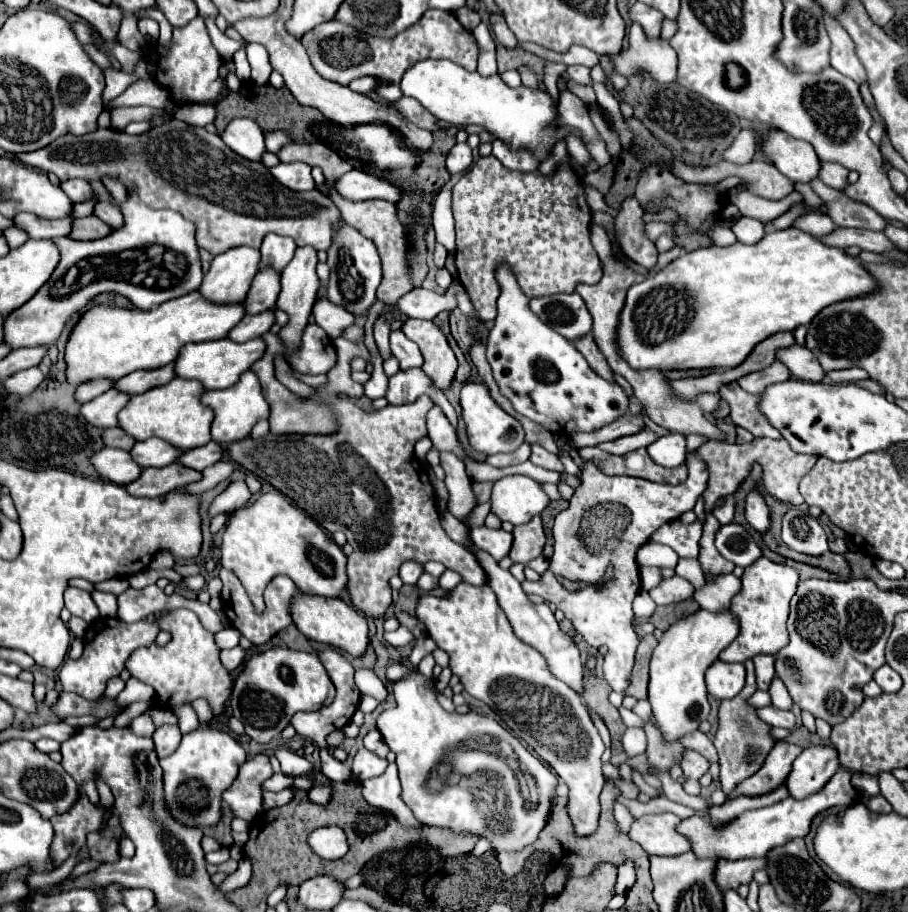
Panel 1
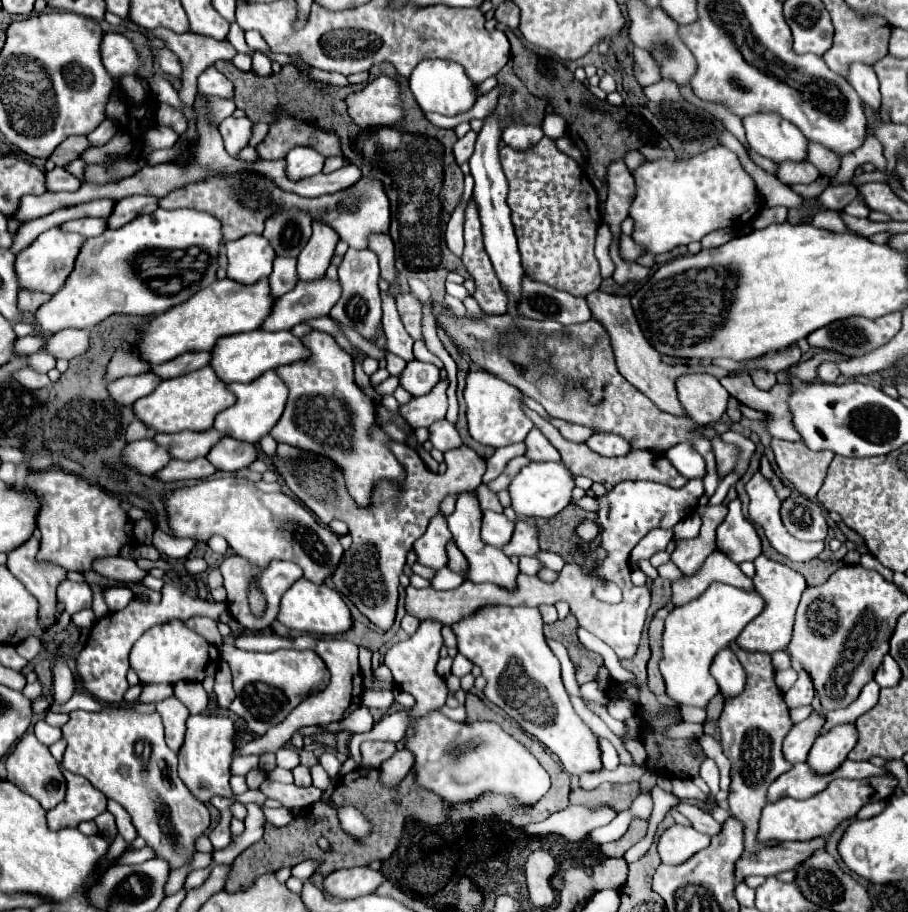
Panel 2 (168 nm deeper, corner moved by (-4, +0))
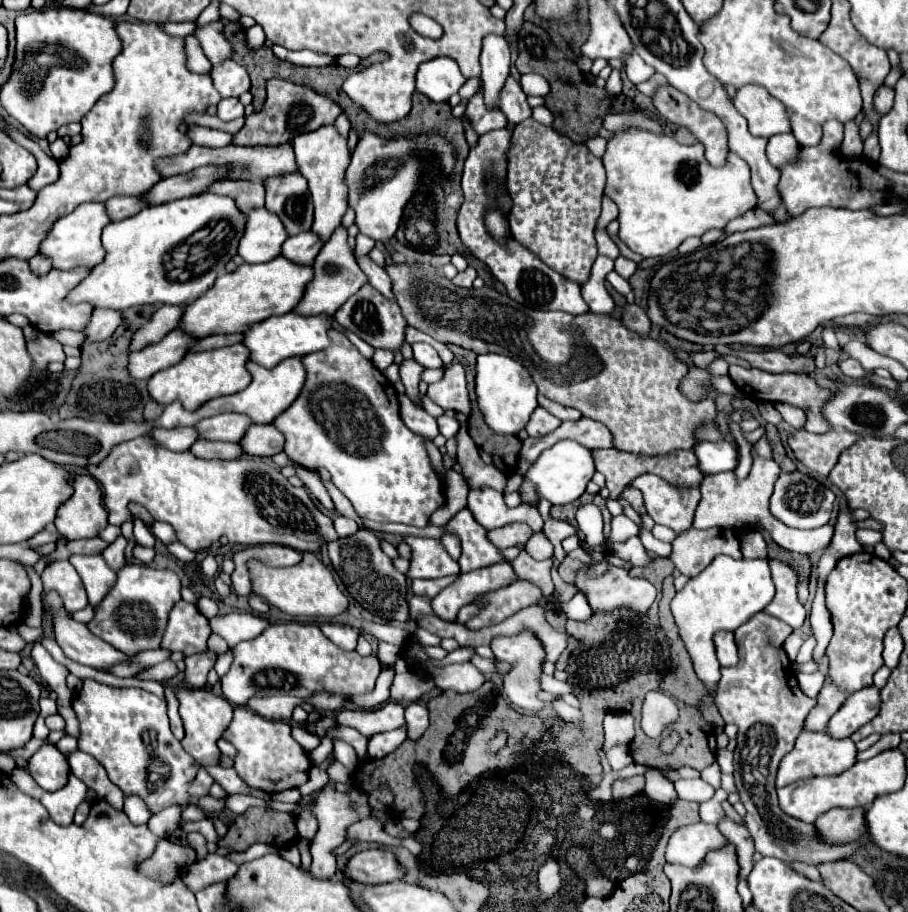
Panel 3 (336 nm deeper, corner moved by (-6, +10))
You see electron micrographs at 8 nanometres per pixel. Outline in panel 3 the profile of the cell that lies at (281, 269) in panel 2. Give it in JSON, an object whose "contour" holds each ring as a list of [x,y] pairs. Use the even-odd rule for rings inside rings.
{"contour":[[[305,232],[299,236],[291,236],[283,242],[281,256],[295,264],[311,266],[315,260],[315,254],[321,250],[321,240],[313,232]]]}

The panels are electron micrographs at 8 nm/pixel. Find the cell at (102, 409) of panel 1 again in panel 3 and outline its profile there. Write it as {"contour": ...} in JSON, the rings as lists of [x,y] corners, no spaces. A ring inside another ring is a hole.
{"contour":[[[175,328],[159,344],[147,346],[143,352],[131,352],[127,370],[135,380],[149,380],[153,374],[181,362],[191,344],[195,344],[195,338]]]}

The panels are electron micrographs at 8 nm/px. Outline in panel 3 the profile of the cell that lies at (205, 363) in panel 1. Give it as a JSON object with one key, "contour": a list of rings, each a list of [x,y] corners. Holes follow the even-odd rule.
{"contour":[[[295,312],[283,314],[283,316],[271,316],[263,322],[251,324],[245,332],[243,332],[243,346],[249,348],[249,360],[271,368],[275,364],[279,364],[285,358],[291,356],[305,356],[311,352],[321,352],[329,346],[329,336],[327,330],[331,328],[331,316],[327,314],[319,314],[319,316],[299,316]]]}

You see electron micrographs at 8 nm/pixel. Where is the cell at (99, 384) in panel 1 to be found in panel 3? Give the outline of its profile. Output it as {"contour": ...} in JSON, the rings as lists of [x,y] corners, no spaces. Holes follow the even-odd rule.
{"contour":[[[161,306],[147,324],[143,324],[139,330],[135,330],[135,334],[131,336],[129,350],[137,352],[137,350],[143,350],[145,346],[161,342],[163,336],[167,336],[171,330],[177,328],[181,310],[183,310],[183,306]]]}

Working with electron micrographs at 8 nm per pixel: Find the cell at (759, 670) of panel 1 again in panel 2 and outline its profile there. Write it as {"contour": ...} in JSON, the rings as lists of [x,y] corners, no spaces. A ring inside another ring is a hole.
{"contour":[[[779,650],[773,654],[773,668],[775,668],[775,672],[791,668],[791,658],[789,658],[787,650]]]}

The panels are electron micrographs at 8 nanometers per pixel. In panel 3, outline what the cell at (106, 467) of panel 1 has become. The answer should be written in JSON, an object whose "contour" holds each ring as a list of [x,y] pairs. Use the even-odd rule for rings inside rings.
{"contour":[[[155,426],[151,436],[159,446],[173,450],[173,452],[185,452],[197,440],[195,428],[171,428],[171,430],[167,430],[167,428]]]}

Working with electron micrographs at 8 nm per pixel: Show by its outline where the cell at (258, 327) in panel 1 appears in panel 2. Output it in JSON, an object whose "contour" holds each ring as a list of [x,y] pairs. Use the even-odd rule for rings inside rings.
{"contour":[[[327,276],[299,282],[291,292],[283,294],[275,306],[273,314],[263,322],[263,330],[291,330],[293,326],[329,316],[329,310],[335,306],[337,298],[341,298],[339,280],[329,280]]]}

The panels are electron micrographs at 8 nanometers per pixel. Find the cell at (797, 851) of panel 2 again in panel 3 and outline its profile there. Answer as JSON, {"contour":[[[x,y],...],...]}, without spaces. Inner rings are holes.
{"contour":[[[833,808],[825,814],[821,814],[815,820],[817,838],[823,844],[833,844],[833,846],[853,842],[855,838],[865,834],[863,812],[865,812],[865,808],[851,808],[851,810]]]}

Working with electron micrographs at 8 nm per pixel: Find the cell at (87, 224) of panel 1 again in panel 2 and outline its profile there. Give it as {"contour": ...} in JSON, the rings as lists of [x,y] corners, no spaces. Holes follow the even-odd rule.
{"contour":[[[129,196],[115,204],[113,214],[109,216],[109,228],[121,228],[137,216],[151,214],[159,208],[159,198],[155,196]]]}

